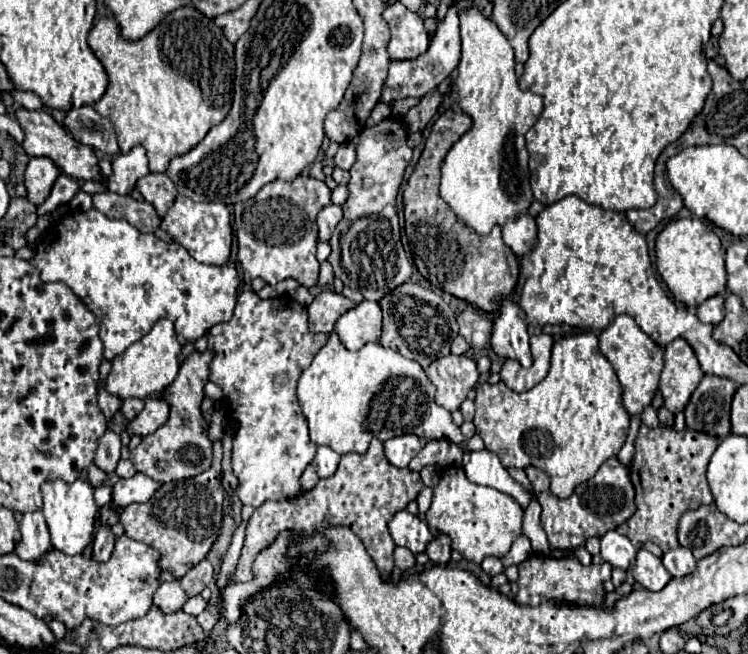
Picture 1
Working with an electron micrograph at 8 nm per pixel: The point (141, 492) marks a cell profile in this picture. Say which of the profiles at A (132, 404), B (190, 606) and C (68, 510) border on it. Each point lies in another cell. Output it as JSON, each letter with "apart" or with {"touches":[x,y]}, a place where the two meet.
{"A":"apart","B":"apart","C":"apart"}

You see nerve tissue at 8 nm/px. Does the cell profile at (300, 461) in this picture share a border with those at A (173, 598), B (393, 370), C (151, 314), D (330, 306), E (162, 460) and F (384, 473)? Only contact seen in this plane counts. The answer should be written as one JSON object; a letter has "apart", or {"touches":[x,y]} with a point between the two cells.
{"A":"apart","B":{"touches":[298,400]},"C":{"touches":[230,318]},"D":{"touches":[308,325]},"E":{"touches":[209,363]},"F":{"touches":[278,501]}}

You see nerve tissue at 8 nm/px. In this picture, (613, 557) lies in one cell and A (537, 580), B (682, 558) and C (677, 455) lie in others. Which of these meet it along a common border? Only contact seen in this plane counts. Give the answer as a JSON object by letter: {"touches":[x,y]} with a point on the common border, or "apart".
{"A":{"touches":[610,564]},"B":"apart","C":{"touches":[625,536]}}

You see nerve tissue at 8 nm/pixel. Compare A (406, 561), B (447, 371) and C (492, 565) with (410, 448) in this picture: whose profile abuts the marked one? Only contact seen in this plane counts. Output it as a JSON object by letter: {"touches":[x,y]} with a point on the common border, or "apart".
{"A":"apart","B":"apart","C":"apart"}

